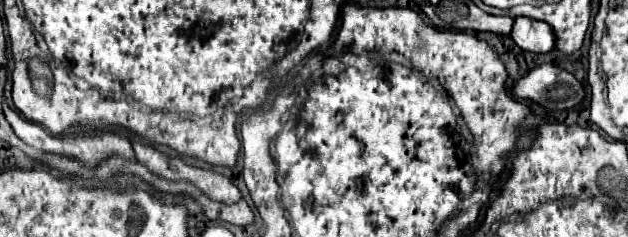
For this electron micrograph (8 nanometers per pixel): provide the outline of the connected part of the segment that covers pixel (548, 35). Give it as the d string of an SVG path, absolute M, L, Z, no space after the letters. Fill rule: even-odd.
M515 18L511 38L521 50L529 50L535 54L547 54L555 48L555 34L551 26L531 18Z

